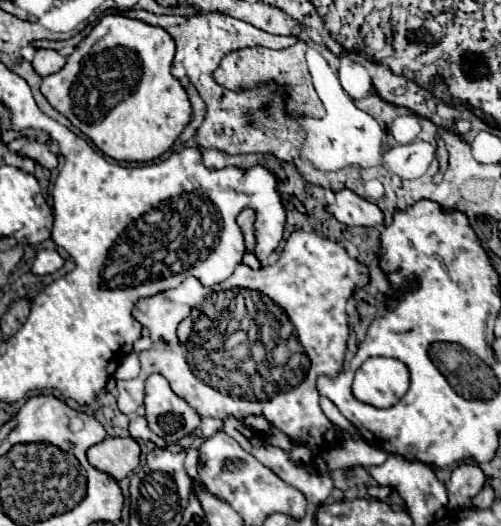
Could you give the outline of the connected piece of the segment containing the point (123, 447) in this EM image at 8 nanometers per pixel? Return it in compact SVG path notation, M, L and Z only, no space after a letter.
M107 437L87 451L87 459L113 479L123 479L139 465L139 453L139 443L133 437Z

